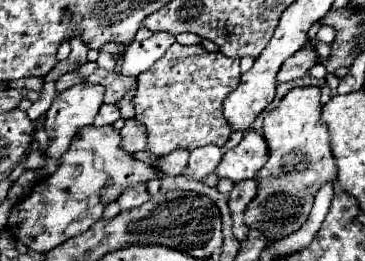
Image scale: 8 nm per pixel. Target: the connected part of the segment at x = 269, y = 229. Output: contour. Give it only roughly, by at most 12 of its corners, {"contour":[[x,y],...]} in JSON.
{"contour":[[319,88],[267,112],[269,160],[255,176],[273,242],[307,222],[337,166]]}

